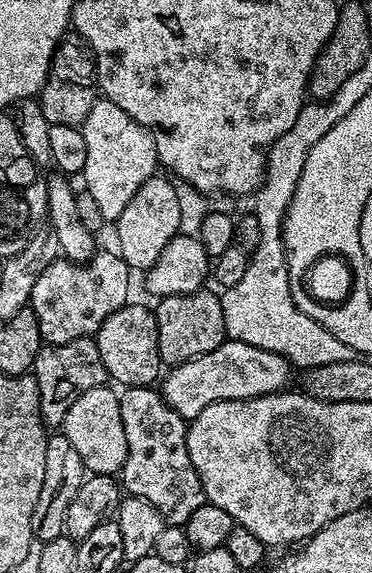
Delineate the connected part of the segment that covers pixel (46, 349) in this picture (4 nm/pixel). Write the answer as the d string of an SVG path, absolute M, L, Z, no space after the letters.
M92 336L75 338L75 342L45 344L35 358L31 375L39 386L41 416L49 426L64 425L67 410L71 410L75 398L79 398L79 394L87 394L87 390L106 387L109 380L103 358L99 358L99 346Z

